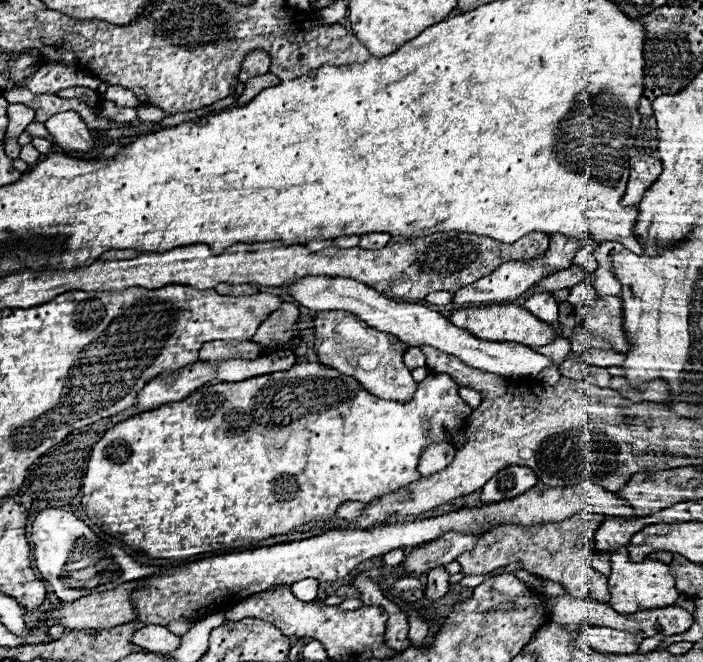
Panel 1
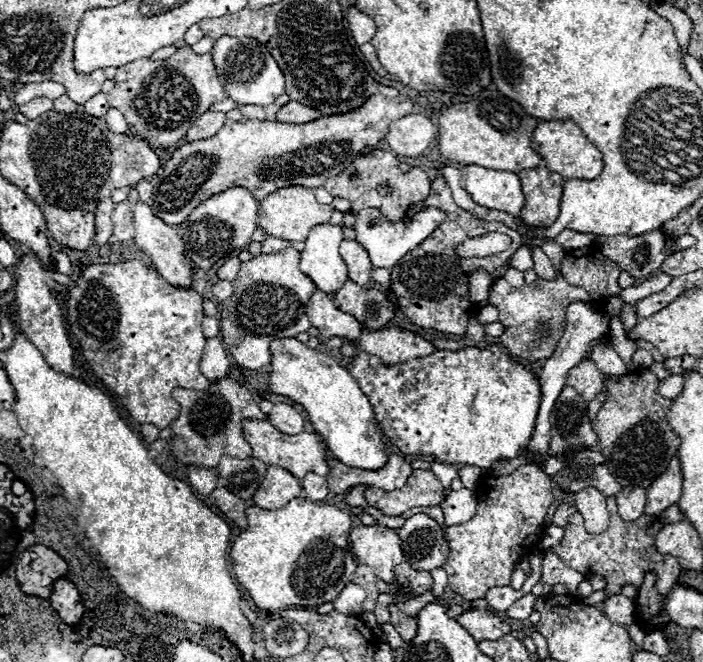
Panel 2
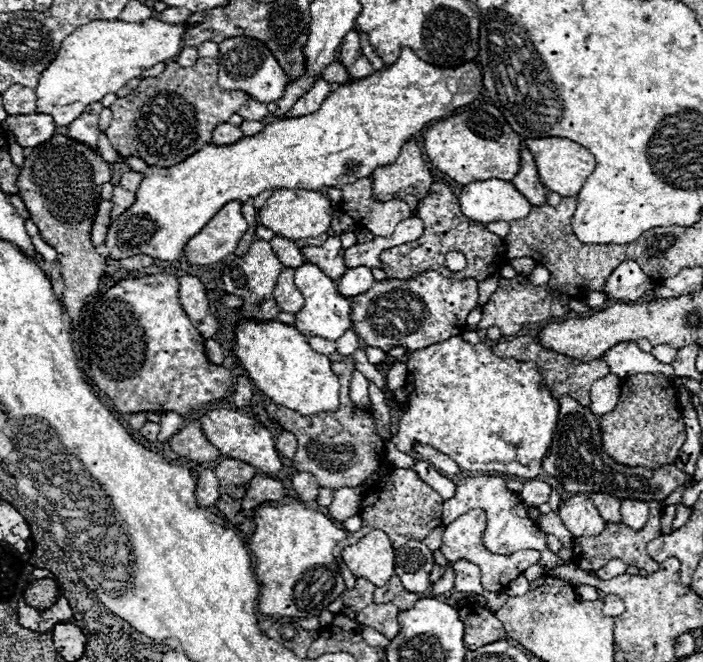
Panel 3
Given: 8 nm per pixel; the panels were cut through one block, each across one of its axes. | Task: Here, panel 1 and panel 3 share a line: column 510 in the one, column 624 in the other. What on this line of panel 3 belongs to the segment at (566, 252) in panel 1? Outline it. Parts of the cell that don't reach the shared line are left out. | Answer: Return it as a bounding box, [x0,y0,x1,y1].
[604,260,654,300]

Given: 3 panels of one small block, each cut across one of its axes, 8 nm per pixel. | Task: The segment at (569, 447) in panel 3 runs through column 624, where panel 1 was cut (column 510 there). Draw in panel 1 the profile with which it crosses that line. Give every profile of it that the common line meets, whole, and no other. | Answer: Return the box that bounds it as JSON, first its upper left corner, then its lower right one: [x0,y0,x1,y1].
[480,466,538,504]

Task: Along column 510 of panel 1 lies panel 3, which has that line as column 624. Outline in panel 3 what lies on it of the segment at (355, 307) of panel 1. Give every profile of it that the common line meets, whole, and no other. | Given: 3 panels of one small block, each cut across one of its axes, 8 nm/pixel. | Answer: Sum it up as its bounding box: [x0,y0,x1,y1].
[602,342,682,389]

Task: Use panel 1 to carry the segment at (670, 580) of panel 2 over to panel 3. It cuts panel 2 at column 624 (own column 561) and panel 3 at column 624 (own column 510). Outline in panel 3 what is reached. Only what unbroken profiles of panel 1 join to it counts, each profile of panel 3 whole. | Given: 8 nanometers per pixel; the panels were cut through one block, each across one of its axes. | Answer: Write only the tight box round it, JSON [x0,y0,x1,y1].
[572,501,662,574]

